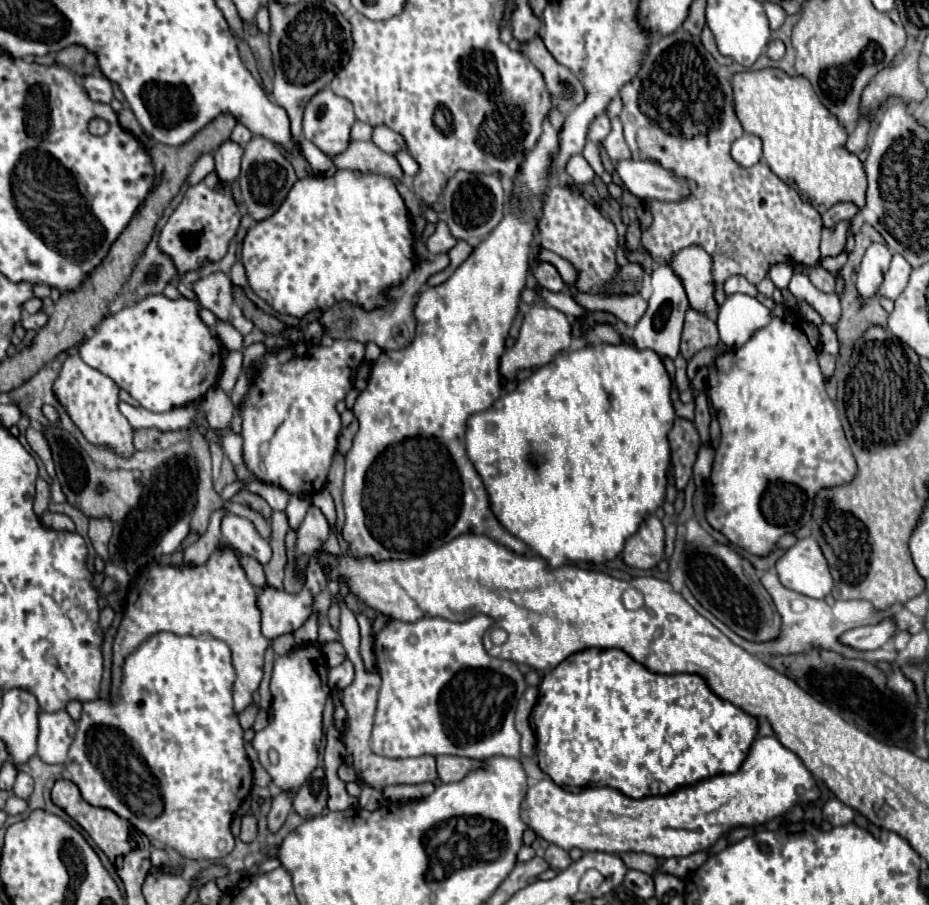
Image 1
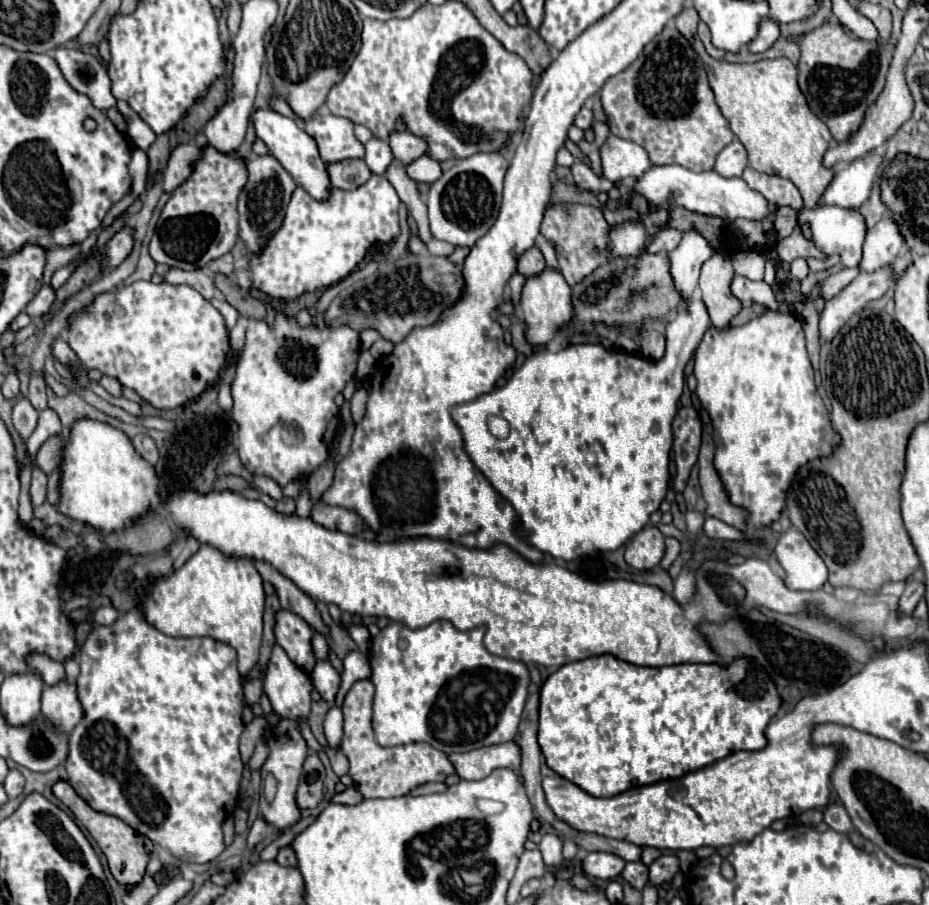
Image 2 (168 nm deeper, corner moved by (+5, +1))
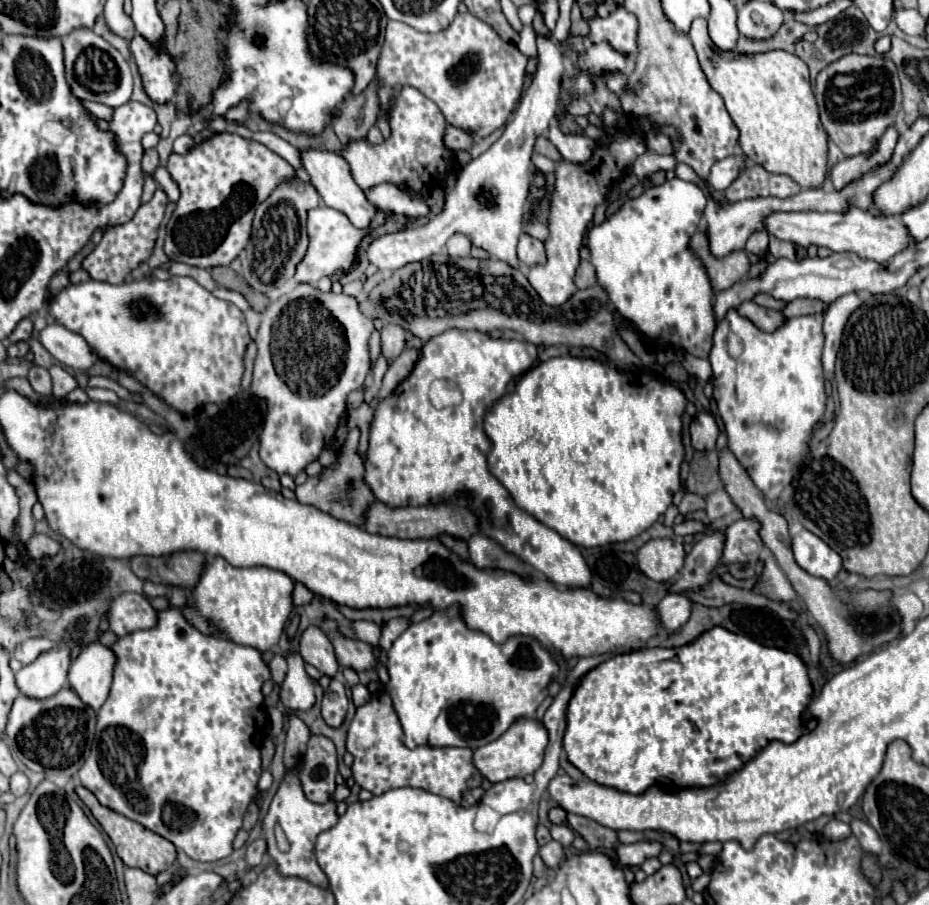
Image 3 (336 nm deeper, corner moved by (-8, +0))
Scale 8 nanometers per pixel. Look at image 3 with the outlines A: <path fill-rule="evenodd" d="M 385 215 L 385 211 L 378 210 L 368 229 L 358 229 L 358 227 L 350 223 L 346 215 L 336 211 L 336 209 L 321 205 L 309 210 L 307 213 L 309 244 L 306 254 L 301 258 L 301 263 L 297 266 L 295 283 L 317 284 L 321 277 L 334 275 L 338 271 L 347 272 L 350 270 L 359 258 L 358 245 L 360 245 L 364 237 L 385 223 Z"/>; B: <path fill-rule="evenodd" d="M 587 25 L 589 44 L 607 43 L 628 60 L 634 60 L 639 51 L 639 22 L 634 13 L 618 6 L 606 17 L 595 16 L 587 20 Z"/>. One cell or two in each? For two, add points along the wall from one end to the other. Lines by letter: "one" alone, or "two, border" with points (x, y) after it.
A: one
B: one

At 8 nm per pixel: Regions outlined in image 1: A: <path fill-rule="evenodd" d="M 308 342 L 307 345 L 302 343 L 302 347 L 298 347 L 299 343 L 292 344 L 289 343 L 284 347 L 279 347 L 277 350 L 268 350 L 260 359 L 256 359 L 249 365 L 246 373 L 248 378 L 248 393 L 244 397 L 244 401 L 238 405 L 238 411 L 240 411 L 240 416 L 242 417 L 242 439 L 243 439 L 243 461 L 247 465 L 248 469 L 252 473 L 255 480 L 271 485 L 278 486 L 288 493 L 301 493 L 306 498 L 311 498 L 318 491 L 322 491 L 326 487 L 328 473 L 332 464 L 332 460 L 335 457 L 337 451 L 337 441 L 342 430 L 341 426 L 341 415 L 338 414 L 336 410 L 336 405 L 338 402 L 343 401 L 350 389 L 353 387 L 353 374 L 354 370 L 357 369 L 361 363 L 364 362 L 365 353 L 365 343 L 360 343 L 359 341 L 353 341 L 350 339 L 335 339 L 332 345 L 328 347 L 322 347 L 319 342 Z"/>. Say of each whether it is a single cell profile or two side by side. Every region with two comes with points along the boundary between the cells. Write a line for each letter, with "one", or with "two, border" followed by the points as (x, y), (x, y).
A: one

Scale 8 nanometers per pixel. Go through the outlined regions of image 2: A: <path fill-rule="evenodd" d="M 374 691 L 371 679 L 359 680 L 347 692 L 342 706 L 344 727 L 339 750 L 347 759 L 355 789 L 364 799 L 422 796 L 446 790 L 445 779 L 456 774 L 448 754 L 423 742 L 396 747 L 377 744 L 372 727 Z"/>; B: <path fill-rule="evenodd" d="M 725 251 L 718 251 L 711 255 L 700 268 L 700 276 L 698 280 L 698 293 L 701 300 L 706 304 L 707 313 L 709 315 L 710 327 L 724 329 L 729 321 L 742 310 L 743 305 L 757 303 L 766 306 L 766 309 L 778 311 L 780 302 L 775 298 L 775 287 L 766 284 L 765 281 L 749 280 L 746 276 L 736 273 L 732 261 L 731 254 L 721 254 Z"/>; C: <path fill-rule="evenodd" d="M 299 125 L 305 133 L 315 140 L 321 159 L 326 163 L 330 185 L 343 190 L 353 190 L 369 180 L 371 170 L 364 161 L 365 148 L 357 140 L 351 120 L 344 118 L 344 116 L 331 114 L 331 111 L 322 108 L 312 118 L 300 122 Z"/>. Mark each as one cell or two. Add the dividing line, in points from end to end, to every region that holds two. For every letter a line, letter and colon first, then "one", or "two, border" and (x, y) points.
A: two, border (443, 783), (441, 781), (428, 781), (414, 787), (408, 794)
B: two, border (736, 273), (729, 282), (729, 290), (743, 304)
C: two, border (363, 159), (346, 158), (326, 163)

